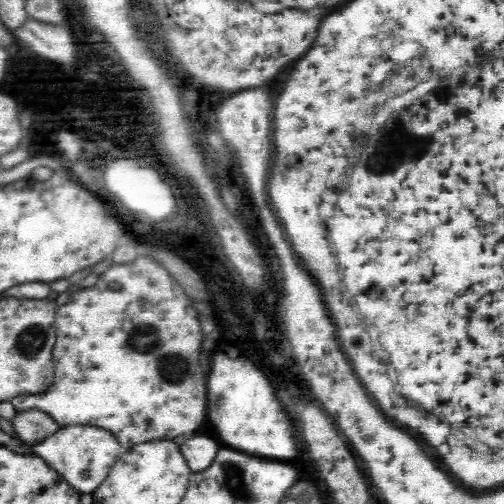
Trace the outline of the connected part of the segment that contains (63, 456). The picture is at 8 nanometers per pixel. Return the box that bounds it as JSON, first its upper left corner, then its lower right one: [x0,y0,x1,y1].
[32,424,125,494]

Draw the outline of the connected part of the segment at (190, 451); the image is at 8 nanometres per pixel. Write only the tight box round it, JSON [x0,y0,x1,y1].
[180,436,218,473]

